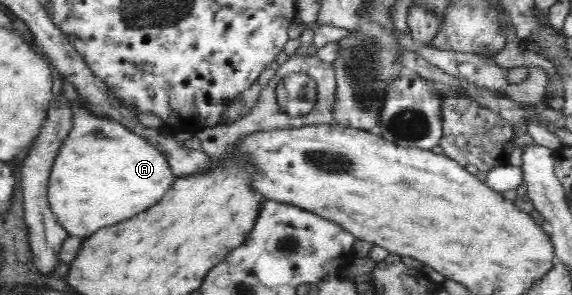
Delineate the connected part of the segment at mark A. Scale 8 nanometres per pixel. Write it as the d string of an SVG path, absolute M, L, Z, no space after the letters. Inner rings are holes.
M66 78L63 80L61 94L70 101L70 109L74 113L72 130L60 144L60 150L54 158L46 191L48 191L48 204L51 211L62 228L72 236L89 237L104 226L112 226L122 220L128 220L138 212L150 208L152 204L160 202L160 198L168 192L168 188L176 178L164 153L148 139L138 136L122 123L96 116L88 109L84 109L80 104L76 87L72 86Z

